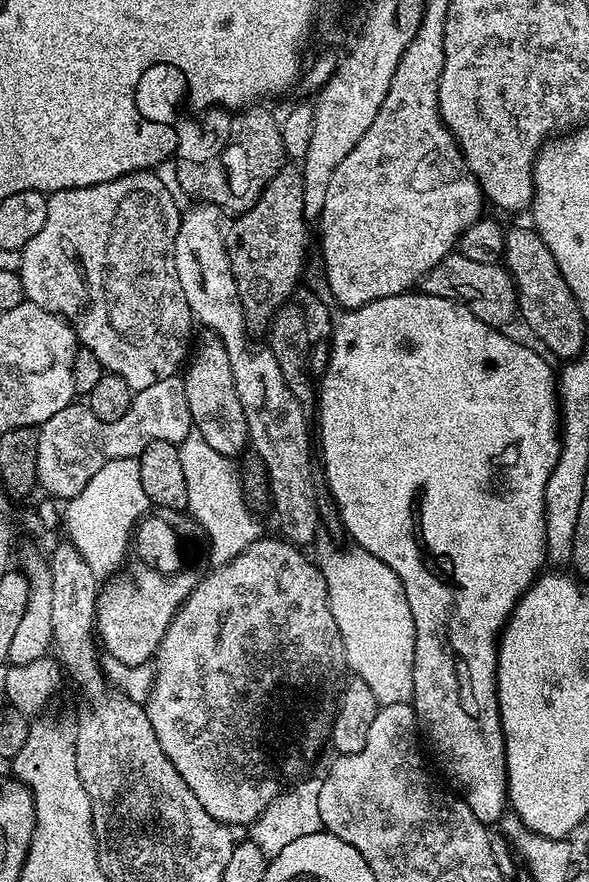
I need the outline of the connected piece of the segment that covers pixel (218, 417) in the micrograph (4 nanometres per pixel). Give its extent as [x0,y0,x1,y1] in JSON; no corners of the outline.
[183,333,250,458]

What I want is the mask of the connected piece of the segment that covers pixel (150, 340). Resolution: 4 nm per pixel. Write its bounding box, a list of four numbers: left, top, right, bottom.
[19,170,194,390]

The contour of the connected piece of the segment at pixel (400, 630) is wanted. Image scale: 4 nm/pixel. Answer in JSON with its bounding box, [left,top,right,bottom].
[312,526,416,705]

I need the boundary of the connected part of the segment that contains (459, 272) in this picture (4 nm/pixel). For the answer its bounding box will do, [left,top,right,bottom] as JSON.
[419,250,518,329]

